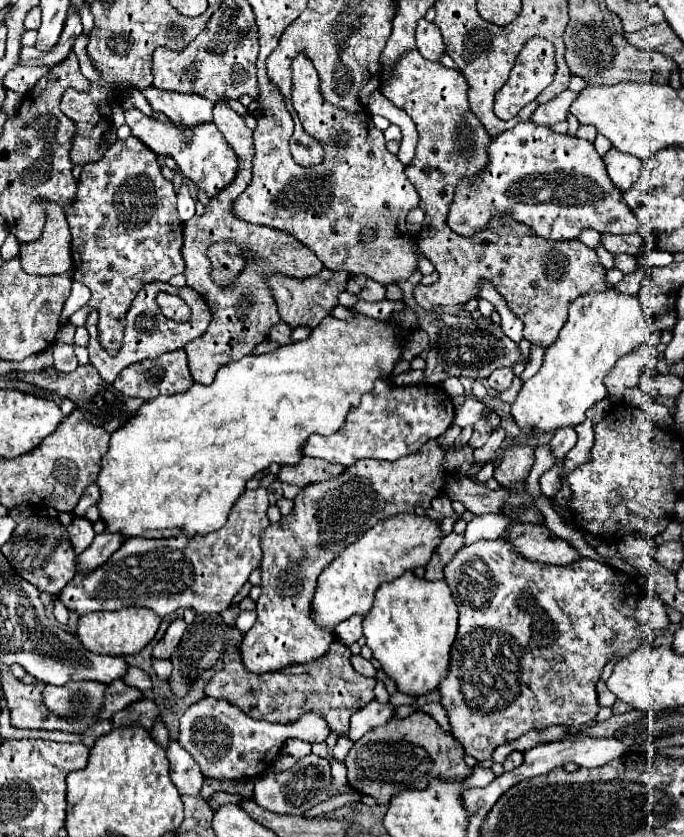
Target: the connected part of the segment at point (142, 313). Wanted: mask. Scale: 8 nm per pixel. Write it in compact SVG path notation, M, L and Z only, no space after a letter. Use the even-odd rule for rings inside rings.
M152 282L152 286L146 286L146 288L142 288L142 292L138 292L138 296L134 298L134 302L132 302L132 306L130 306L130 310L128 310L128 314L126 314L124 344L122 344L122 350L118 352L118 356L106 354L106 350L102 350L102 348L98 346L98 340L94 342L94 334L98 334L98 328L96 328L96 324L98 324L98 312L92 310L92 312L88 314L84 326L86 326L88 334L90 334L90 340L88 340L90 364L98 370L98 374L100 374L102 380L114 382L114 378L122 372L122 368L126 368L126 366L130 366L130 364L134 364L134 362L142 362L142 360L146 360L146 358L156 358L156 356L160 356L160 354L164 354L164 352L172 352L172 350L184 348L190 340L194 340L194 338L198 338L198 336L204 334L204 330L208 328L210 320L212 320L210 308L206 306L204 298L202 298L196 290L192 290L192 288L188 288L188 286L184 286L184 288L174 288L174 286L164 284L164 282ZM160 292L176 294L176 296L180 296L180 298L190 306L190 318L188 318L188 322L180 324L180 322L174 322L174 320L168 320L168 318L162 316L160 308L158 308L158 304L156 304L156 296L158 296Z

